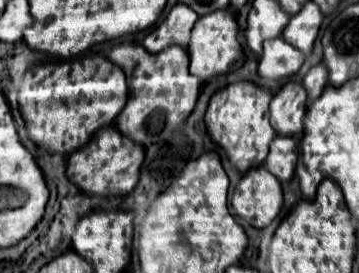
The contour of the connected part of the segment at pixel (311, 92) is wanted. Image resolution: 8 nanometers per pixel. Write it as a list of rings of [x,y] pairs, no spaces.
[[[322,63],[316,65],[316,67],[312,67],[306,73],[306,77],[304,77],[304,89],[306,89],[310,101],[318,99],[322,95],[322,91],[324,91],[326,85],[328,85],[328,71],[326,71],[326,67]]]

